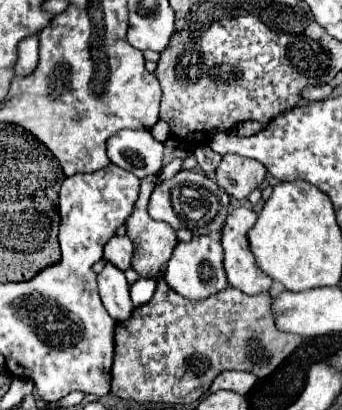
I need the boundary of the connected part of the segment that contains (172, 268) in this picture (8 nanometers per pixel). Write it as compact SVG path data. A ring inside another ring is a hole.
M194 236L190 242L178 242L164 272L166 282L188 300L208 298L228 286L222 266L222 244L212 236Z

